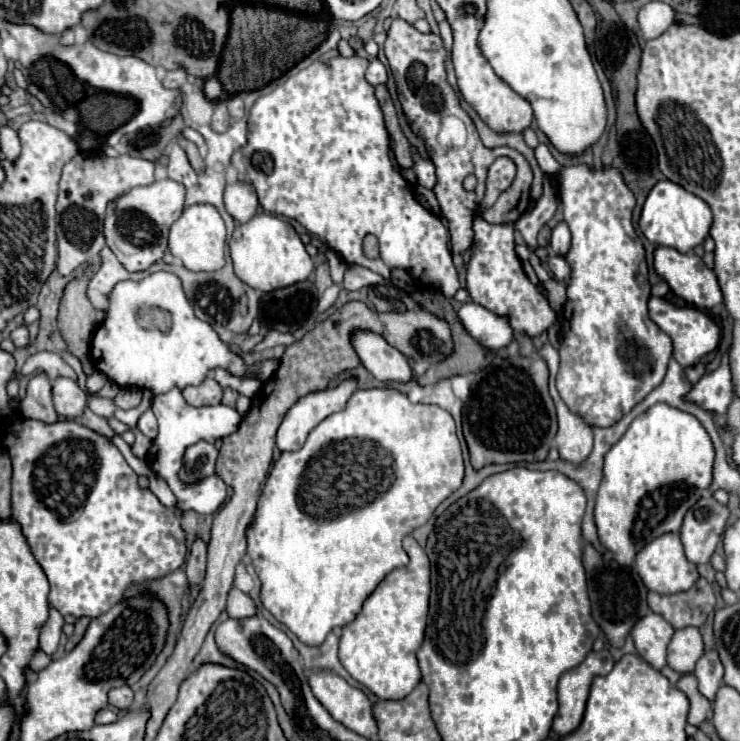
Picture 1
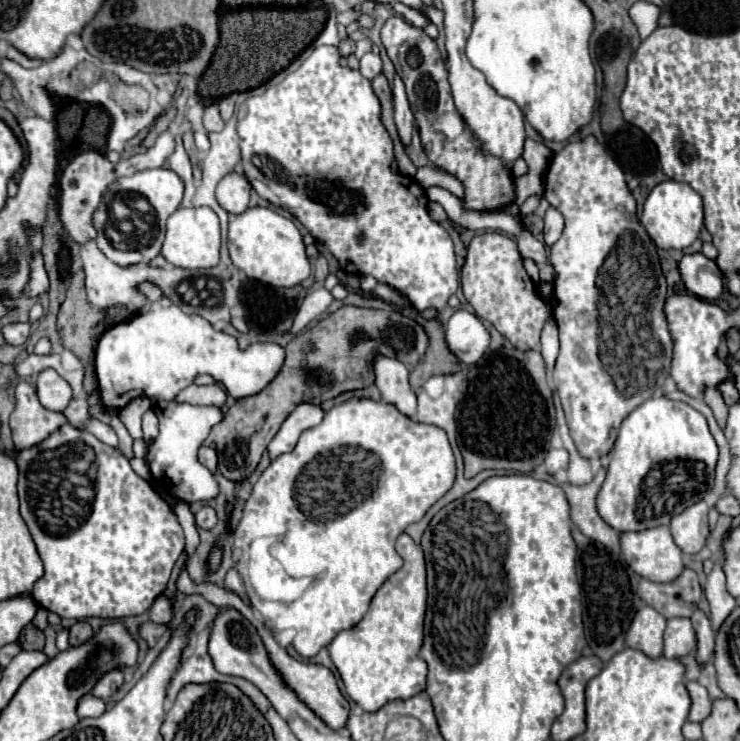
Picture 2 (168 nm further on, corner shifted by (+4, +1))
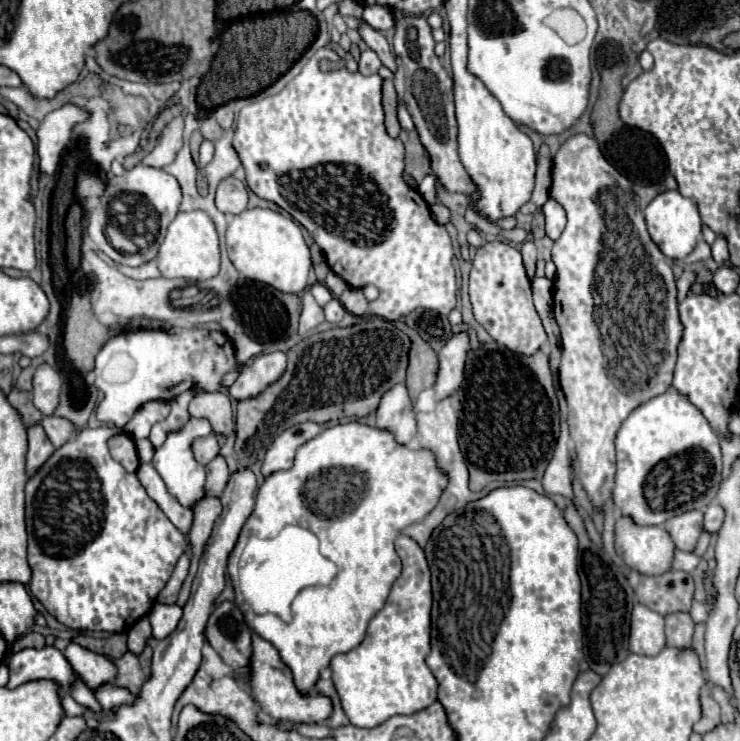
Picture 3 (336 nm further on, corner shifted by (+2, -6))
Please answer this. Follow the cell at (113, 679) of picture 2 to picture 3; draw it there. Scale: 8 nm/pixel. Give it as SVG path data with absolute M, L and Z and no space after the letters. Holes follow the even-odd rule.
M74 642L64 650L64 656L70 662L72 670L92 692L98 690L102 684L112 684L118 676L118 668L110 658L94 654Z

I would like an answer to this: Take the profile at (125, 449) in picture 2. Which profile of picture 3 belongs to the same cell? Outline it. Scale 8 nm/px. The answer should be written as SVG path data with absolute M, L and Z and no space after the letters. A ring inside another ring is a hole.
M120 432L120 434L112 436L112 438L108 440L108 446L110 446L112 458L118 460L128 472L136 472L136 470L138 470L140 460L138 460L138 454L136 454L134 440L132 440L128 434Z

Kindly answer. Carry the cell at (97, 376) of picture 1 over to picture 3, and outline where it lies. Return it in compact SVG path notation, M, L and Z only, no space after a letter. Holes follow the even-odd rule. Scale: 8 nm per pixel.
M34 424L28 428L28 456L26 456L26 472L28 476L32 476L32 472L36 472L36 468L40 468L40 464L44 464L44 460L48 460L48 456L54 452L52 442L48 440L42 424Z

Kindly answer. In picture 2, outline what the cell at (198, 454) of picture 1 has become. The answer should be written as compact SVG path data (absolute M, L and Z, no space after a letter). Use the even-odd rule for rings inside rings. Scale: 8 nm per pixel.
M200 447L198 459L200 459L200 463L202 463L204 467L208 467L212 473L216 473L218 455L216 455L216 449L214 449L214 447Z

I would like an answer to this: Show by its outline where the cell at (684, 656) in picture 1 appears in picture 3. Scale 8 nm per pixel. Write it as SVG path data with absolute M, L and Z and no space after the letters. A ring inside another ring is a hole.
M672 614L666 616L666 644L678 650L692 648L694 636L694 622L690 614Z

